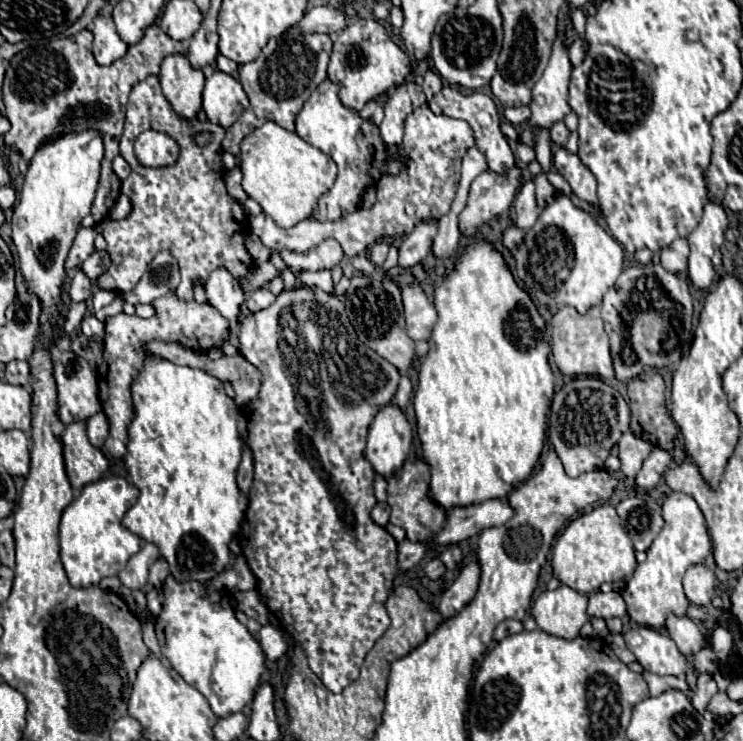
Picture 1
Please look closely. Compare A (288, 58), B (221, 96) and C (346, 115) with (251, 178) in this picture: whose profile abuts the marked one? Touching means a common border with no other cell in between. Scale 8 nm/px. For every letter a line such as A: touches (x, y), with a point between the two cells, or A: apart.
A: touches (261, 126)
B: apart
C: touches (325, 154)

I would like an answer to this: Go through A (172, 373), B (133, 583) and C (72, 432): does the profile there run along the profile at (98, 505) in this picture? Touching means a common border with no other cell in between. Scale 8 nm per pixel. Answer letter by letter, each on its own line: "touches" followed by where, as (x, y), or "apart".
A: touches (129, 508)
B: touches (129, 558)
C: touches (92, 482)

